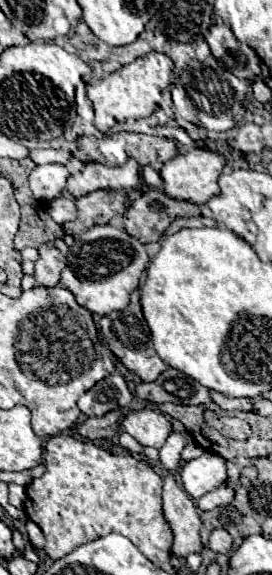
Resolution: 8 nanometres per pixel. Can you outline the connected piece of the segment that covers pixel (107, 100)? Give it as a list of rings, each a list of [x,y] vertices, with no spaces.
[[[85,50],[79,51],[80,59],[91,66],[92,72],[99,72],[99,77],[105,77],[100,82],[88,86],[88,97],[86,94],[86,98],[92,100],[96,112],[94,128],[98,128],[96,130],[100,132],[100,136],[94,137],[102,138],[101,132],[108,132],[116,122],[124,122],[128,118],[146,118],[158,110],[158,105],[164,108],[168,117],[173,116],[173,102],[168,84],[170,84],[174,64],[166,54],[150,52],[146,56],[136,58],[132,64],[121,65],[112,60],[95,61],[95,55],[89,55]]]

